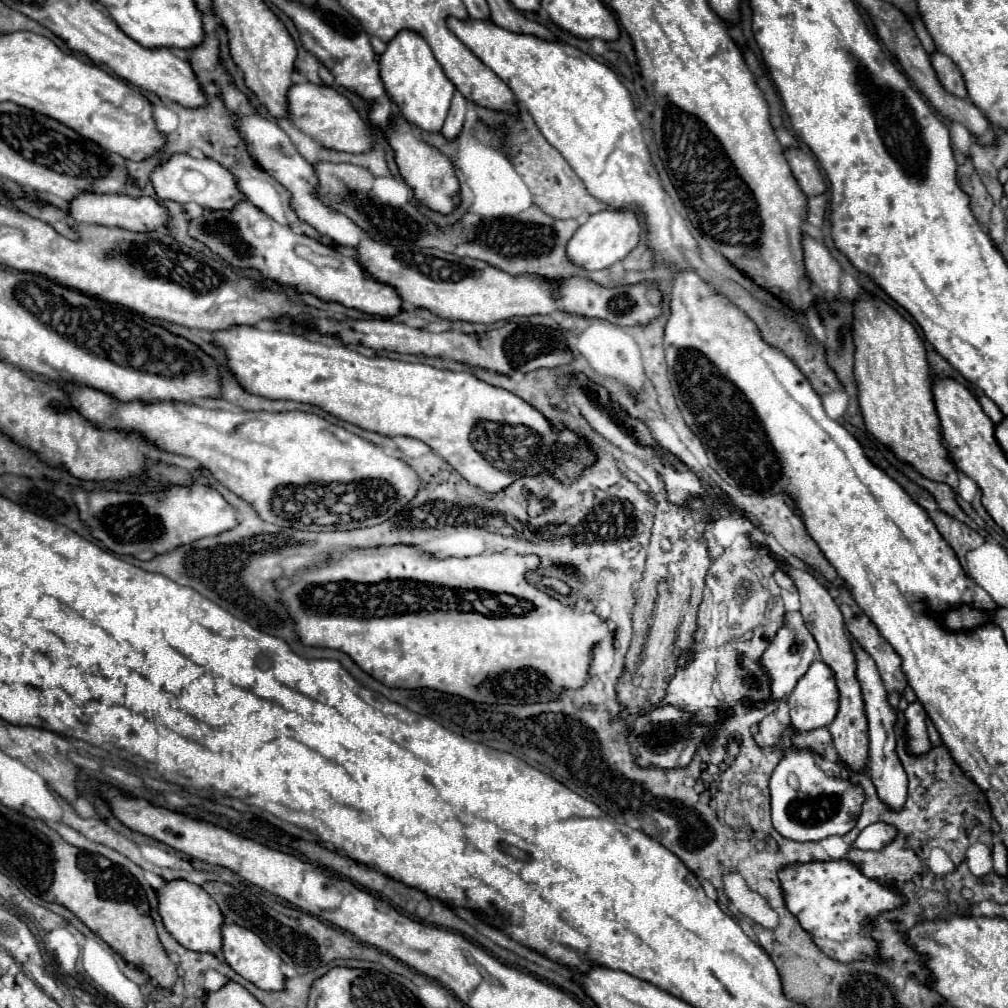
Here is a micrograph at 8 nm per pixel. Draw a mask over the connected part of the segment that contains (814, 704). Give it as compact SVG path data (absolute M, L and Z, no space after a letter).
M813 661L787 699L799 699L799 705L791 703L791 721L797 731L805 733L829 725L839 707L839 691L831 667L823 661Z

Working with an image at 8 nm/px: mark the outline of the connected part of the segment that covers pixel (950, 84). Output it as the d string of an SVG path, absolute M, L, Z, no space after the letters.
M943 53L931 55L931 63L933 63L933 69L935 69L937 79L943 85L943 89L955 97L967 99L967 89L965 89L965 83L963 83L963 77L961 77L961 71L957 69L957 65Z

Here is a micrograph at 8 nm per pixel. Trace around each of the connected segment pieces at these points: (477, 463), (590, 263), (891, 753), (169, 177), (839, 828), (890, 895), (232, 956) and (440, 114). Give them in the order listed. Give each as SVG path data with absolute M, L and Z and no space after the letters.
M235 325L211 335L213 343L225 351L231 373L247 393L267 399L287 399L317 405L329 415L357 427L389 437L405 435L419 439L439 453L449 465L453 465L469 483L483 487L487 493L501 491L507 487L507 483L513 483L523 475L537 475L543 469L553 471L561 483L571 483L579 471L595 461L583 437L569 429L561 433L553 431L547 419L543 419L543 415L539 415L539 411L535 411L529 403L505 389L479 381L473 373L467 371L445 371L431 365L403 363L379 355L365 357L353 347L341 345L339 341L321 343L305 335L263 331L251 325Z
M605 209L601 213L595 213L583 223L575 235L567 243L567 259L587 271L597 271L605 269L617 261L621 261L637 243L641 237L641 223L635 211L625 209L625 211L615 211L615 209Z
M853 639L851 641L855 661L857 661L857 681L863 691L863 701L865 701L865 715L869 723L869 779L873 781L879 799L891 809L899 811L905 801L907 801L907 773L897 757L897 739L895 739L895 723L897 723L897 709L889 705L887 701L887 689L881 681L881 675L877 671L875 661L867 655L867 651L861 649L861 645Z
M171 155L167 161L159 163L151 171L151 183L159 199L171 199L177 203L193 201L197 205L209 207L209 209L231 209L235 203L245 199L241 191L237 189L235 177L231 171L221 167L213 159L195 159L191 155Z
M789 735L783 737L785 757L771 775L771 821L773 827L793 841L821 841L831 835L845 835L855 825L855 815L863 803L863 789L851 781L835 779L823 769L833 769L833 763L815 751L797 751Z
M831 861L831 863L795 863L785 867L781 873L783 895L789 911L803 923L805 931L811 931L815 943L819 943L821 951L827 951L833 959L841 963L851 963L851 959L863 959L867 951L871 951L871 943L863 939L859 927L863 919L871 915L879 915L885 909L895 909L903 903L903 895L887 891L879 887L879 883L871 883L861 871L847 861Z
M223 925L223 957L235 973L263 991L281 991L285 987L285 975L281 971L283 961L253 931L247 931L239 925Z
M403 29L387 43L387 49L379 59L379 65L381 81L389 97L399 105L405 121L427 133L439 133L445 123L455 87L443 73L437 59L433 57L427 41L421 35Z

